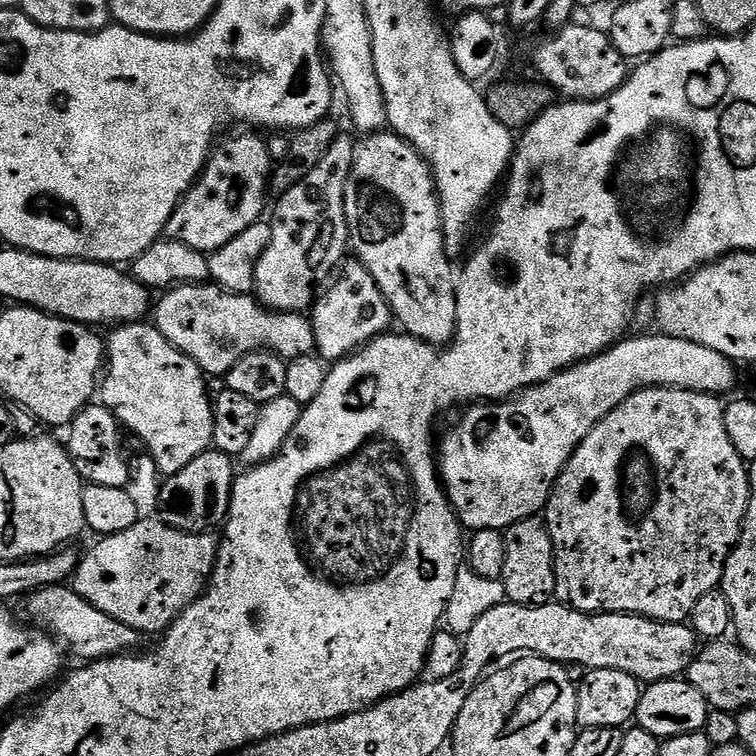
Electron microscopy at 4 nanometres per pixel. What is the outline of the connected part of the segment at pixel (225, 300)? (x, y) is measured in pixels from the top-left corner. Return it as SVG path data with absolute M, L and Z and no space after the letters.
M212 282L177 284L161 296L154 304L156 329L209 377L227 377L229 370L251 352L267 350L288 362L316 352L314 326L303 311L266 308L255 295L226 292Z

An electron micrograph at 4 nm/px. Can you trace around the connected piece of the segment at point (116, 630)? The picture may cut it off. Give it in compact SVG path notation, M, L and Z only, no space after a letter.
M67 583L46 586L27 597L28 616L35 627L55 638L69 653L80 659L80 662L104 660L107 656L119 656L131 653L146 640L145 633L134 630L110 614L102 614L86 598L82 598Z

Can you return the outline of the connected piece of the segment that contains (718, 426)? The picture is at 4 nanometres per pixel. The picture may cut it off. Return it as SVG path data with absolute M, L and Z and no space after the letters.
M644 388L640 392L635 392L630 398L626 398L626 402L622 402L614 411L606 414L606 418L602 418L602 422L598 422L598 426L594 426L590 430L590 434L586 434L586 438L576 447L576 453L569 458L568 465L560 471L560 477L556 479L556 485L552 488L552 494L548 497L546 523L548 525L548 533L552 535L552 545L556 551L555 599L559 603L568 605L570 608L578 609L580 612L590 612L593 614L601 612L627 612L629 616L644 616L647 620L660 620L664 624L685 623L691 617L694 606L698 606L698 598L702 598L702 594L710 594L721 587L728 555L740 540L740 529L744 527L744 515L748 512L748 493L750 491L748 468L749 465L738 454L738 450L734 450L734 442L730 442L730 434L726 434L724 404L717 397L707 396L701 392L682 390L681 388Z

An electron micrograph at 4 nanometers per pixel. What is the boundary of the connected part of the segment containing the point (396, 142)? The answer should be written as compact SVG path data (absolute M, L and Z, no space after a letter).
M391 130L365 135L356 146L350 178L346 182L344 209L351 251L356 251L355 259L364 264L366 270L370 270L374 282L378 282L395 323L400 323L404 327L401 329L408 334L417 331L416 324L420 324L421 333L440 332L444 324L455 325L456 280L454 272L452 276L453 261L444 244L436 179L432 177L432 169L423 156L419 156L412 145Z

